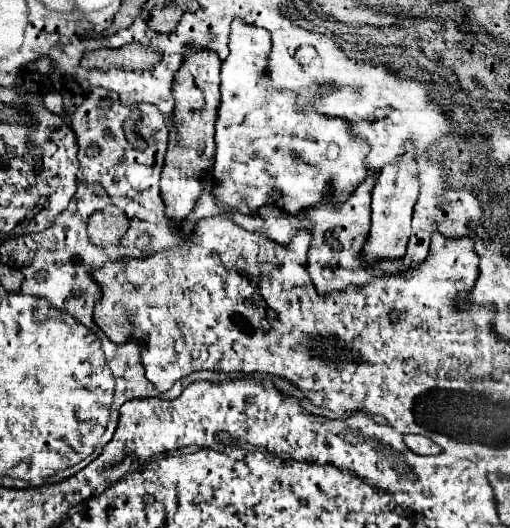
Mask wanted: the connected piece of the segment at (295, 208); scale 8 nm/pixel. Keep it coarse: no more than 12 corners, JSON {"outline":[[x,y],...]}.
{"outline":[[232,22],[216,202],[340,206],[370,148],[266,76],[270,32]]}

